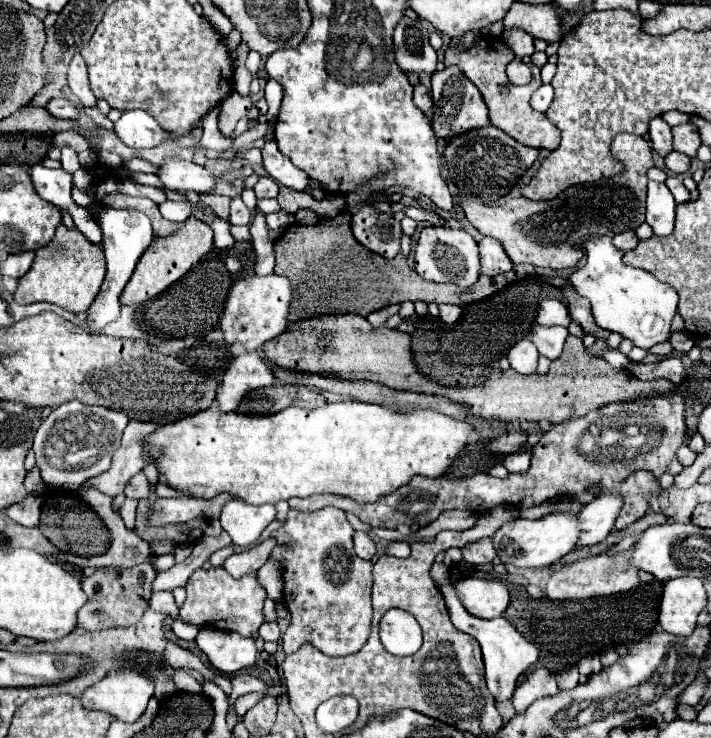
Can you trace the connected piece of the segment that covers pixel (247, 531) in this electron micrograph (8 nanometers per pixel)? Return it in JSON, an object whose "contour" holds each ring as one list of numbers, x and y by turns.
{"contour":[[230,500,220,514,222,528,238,546,248,546,258,540,262,530,274,520,276,508,272,504,250,506,240,500]]}

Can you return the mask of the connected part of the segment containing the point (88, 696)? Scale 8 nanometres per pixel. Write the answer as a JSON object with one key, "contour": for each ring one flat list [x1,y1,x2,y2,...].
{"contour":[[116,668,116,670,110,670,100,682,86,688,86,692,82,694,82,704,88,710,102,710,112,714,118,720,134,722,146,710,146,704,152,698,152,694,154,694,154,680,148,678,148,674,130,670,130,668]]}

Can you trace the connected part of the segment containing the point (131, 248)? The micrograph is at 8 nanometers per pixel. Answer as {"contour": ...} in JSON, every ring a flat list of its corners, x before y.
{"contour":[[88,206,88,212,100,224,100,230,104,234,102,248,104,248,106,262,108,262,108,270,106,270,106,278,102,282,102,288,100,288,98,296,94,298,94,302,90,304,90,308,86,310,86,320,88,320,86,330,90,334,98,334,106,324,114,322,120,316,120,302,118,302,120,300,120,292,124,290,126,282,130,280,138,258,142,256,142,252,154,240,154,234,152,234,150,218,144,212,140,212,140,210,112,210,112,208,100,210,98,206]]}

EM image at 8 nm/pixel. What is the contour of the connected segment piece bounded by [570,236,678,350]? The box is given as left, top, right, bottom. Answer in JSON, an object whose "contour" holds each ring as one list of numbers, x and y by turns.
{"contour":[[592,236,582,244,582,250,586,254,586,264,570,276,570,282,580,296,590,300,594,322,600,328,616,332,622,338,632,340,634,346,646,350,668,340,670,324,678,310,678,292,670,284,660,282,656,276,640,268,624,266,624,254,608,236]]}

